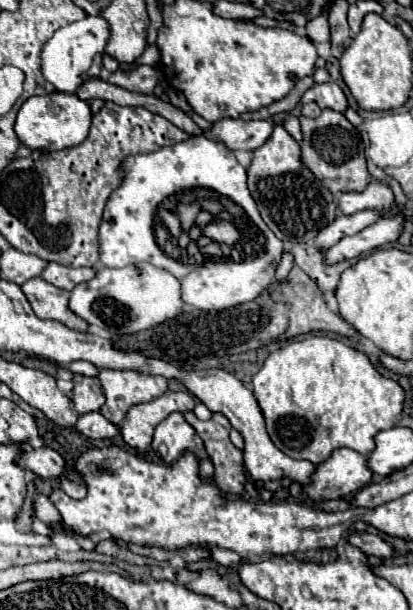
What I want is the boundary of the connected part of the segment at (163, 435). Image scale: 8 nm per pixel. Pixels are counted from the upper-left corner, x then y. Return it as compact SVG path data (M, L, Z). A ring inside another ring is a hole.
M172 412L156 426L152 448L158 448L162 442L168 446L168 454L164 456L166 464L172 464L172 460L176 460L176 456L180 456L184 448L200 448L200 452L204 452L204 464L200 464L200 472L204 472L204 476L214 474L212 462L206 456L206 450L202 448L200 436L196 436L196 430L184 420L180 412Z

